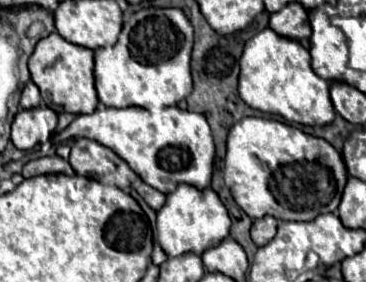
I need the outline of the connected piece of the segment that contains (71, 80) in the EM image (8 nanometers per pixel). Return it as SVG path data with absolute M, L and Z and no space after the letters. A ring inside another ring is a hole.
M56 31L48 37L40 39L32 57L28 59L28 69L32 73L32 81L38 85L42 93L42 101L54 111L68 113L92 113L98 105L98 95L94 89L94 51L88 47L80 47L68 43Z

